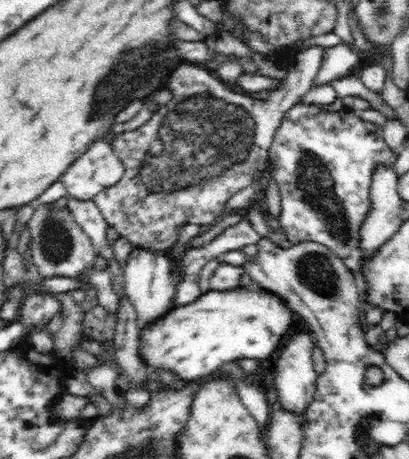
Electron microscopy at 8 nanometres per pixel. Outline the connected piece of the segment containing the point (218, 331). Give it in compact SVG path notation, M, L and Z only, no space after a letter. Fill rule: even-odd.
M243 287L228 291L210 290L201 294L196 302L176 306L170 312L166 312L160 320L150 322L140 332L141 358L150 372L162 368L177 375L177 379L182 384L190 384L198 378L219 372L222 366L233 361L252 359L272 362L276 350L280 348L284 332L288 334L290 330L301 328L302 324L300 326L296 324L298 324L296 316L286 306L286 302L280 296L270 294L267 290L247 290Z

